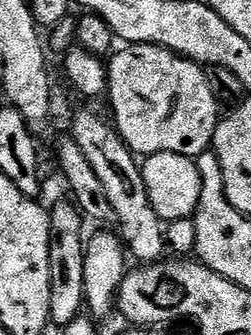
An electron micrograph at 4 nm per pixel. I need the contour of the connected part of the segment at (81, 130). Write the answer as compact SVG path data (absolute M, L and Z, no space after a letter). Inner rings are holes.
M80 110L72 118L72 132L70 138L76 142L84 156L92 165L92 170L96 171L96 176L104 186L104 194L108 194L108 202L112 202L114 220L118 224L117 231L120 239L128 249L129 255L134 256L143 265L156 264L163 259L162 255L167 255L168 245L166 243L166 229L164 221L152 210L152 202L148 202L148 190L144 190L144 178L139 161L135 153L131 152L130 147L122 140L122 135L107 119L102 120L98 115L90 110Z

